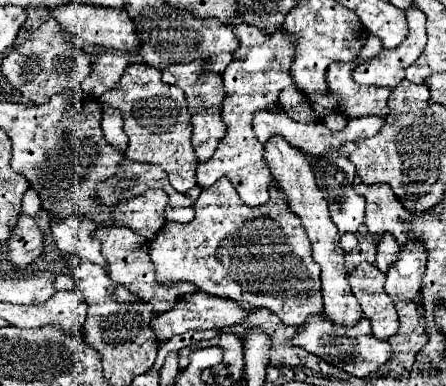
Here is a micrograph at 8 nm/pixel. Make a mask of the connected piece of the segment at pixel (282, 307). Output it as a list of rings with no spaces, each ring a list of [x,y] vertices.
[[[221,177],[217,183],[201,191],[193,209],[195,219],[191,223],[165,223],[151,241],[149,255],[155,263],[159,283],[171,285],[177,281],[191,281],[205,293],[255,307],[267,307],[277,313],[283,323],[295,327],[301,327],[309,315],[323,311],[319,265],[311,259],[311,245],[301,229],[299,217],[289,211],[285,195],[277,185],[269,187],[269,199],[265,205],[247,207],[231,181]]]

